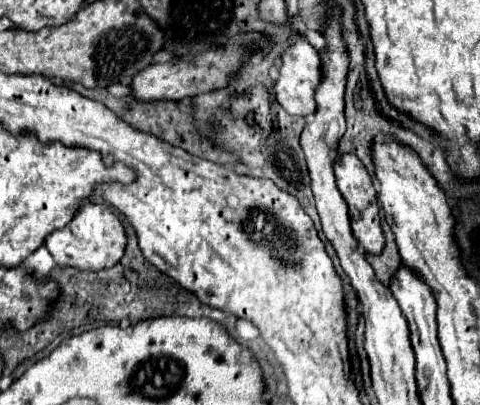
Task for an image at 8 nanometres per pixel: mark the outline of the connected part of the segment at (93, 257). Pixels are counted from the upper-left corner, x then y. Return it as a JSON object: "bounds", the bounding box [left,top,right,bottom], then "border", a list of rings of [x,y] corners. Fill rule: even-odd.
{"bounds":[45,203,127,271],"border":[[[97,203],[81,205],[81,209],[67,227],[53,231],[45,239],[45,247],[49,249],[59,267],[77,267],[85,271],[101,271],[113,267],[123,257],[125,243],[127,239],[119,219],[111,213],[107,205],[97,205]]]}

